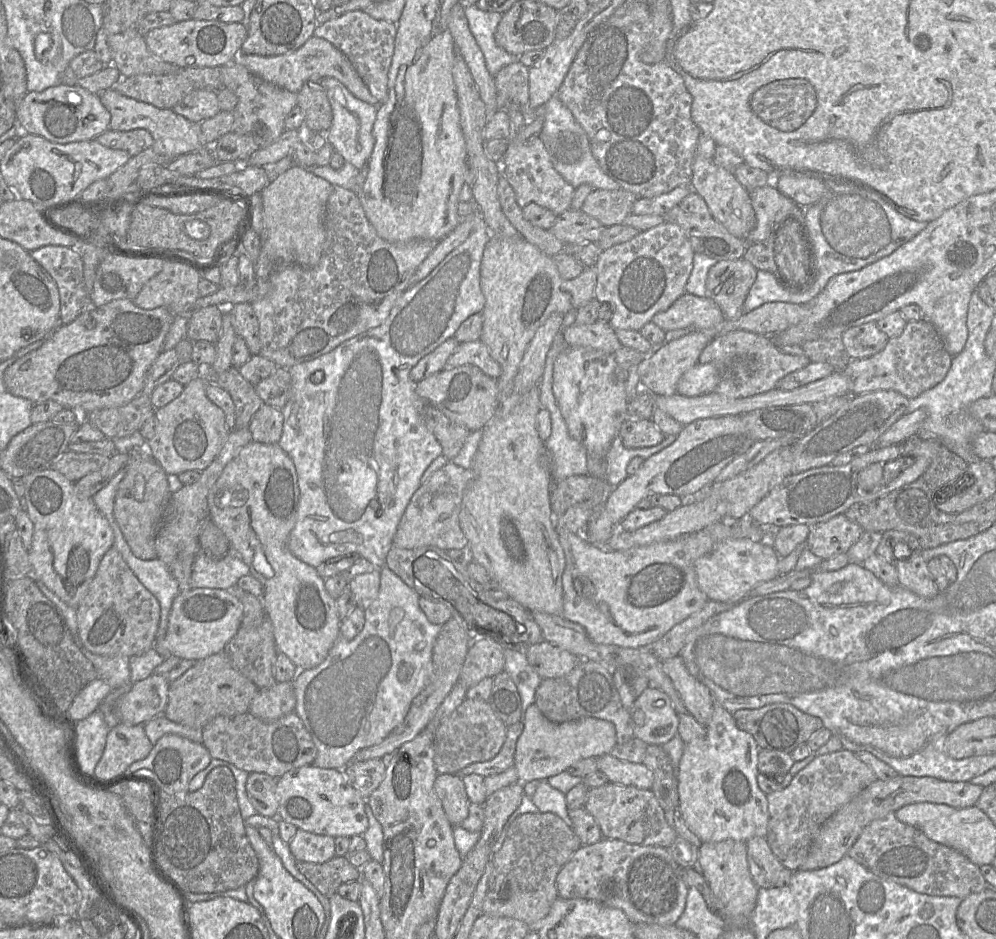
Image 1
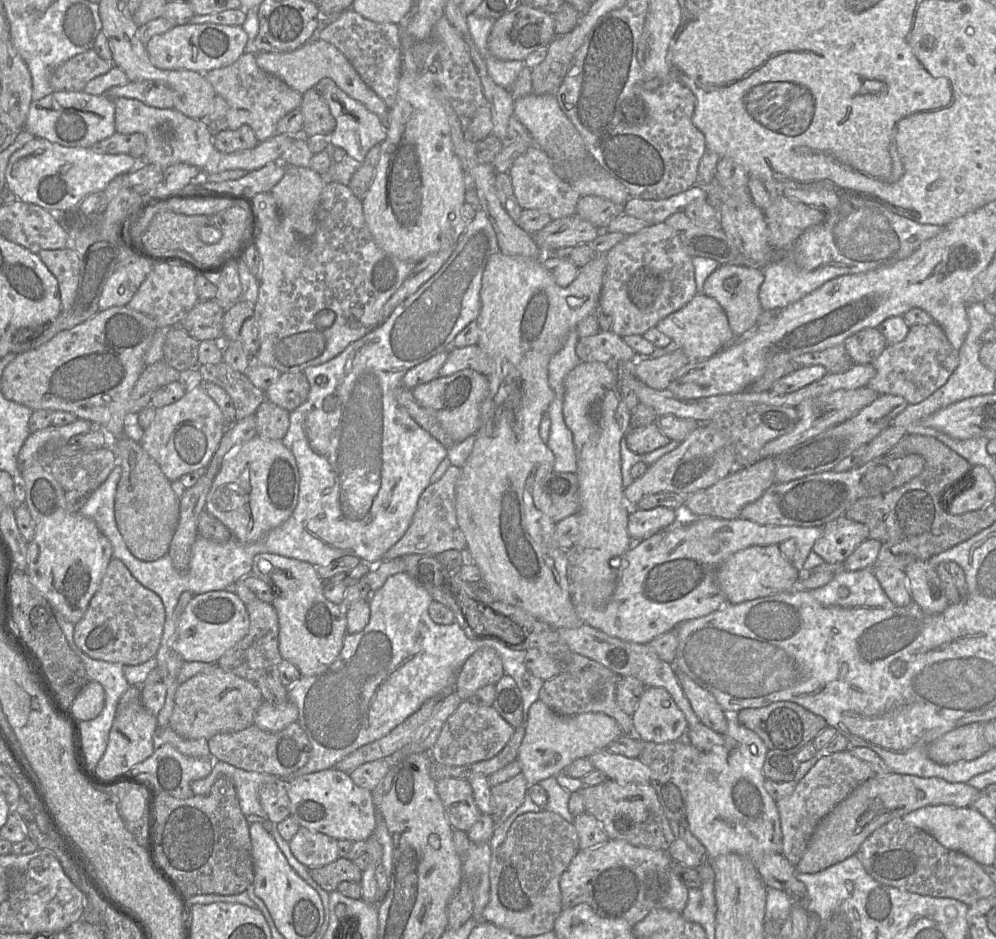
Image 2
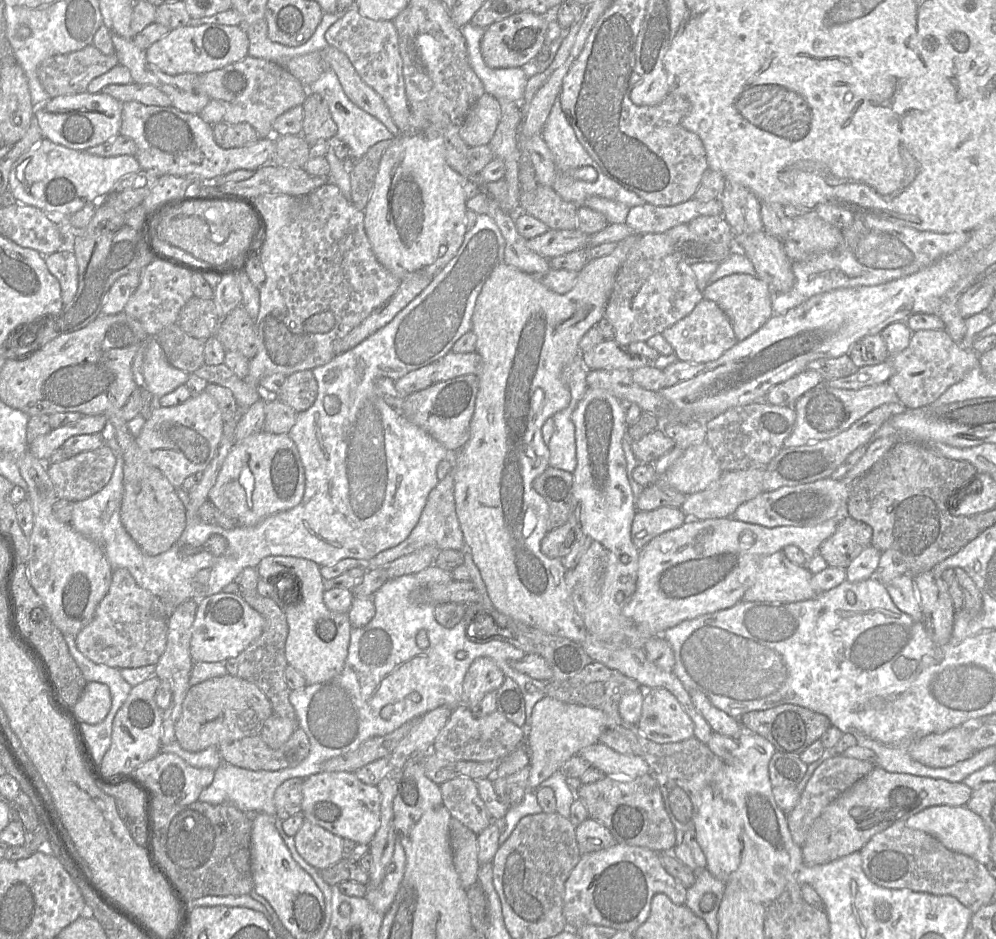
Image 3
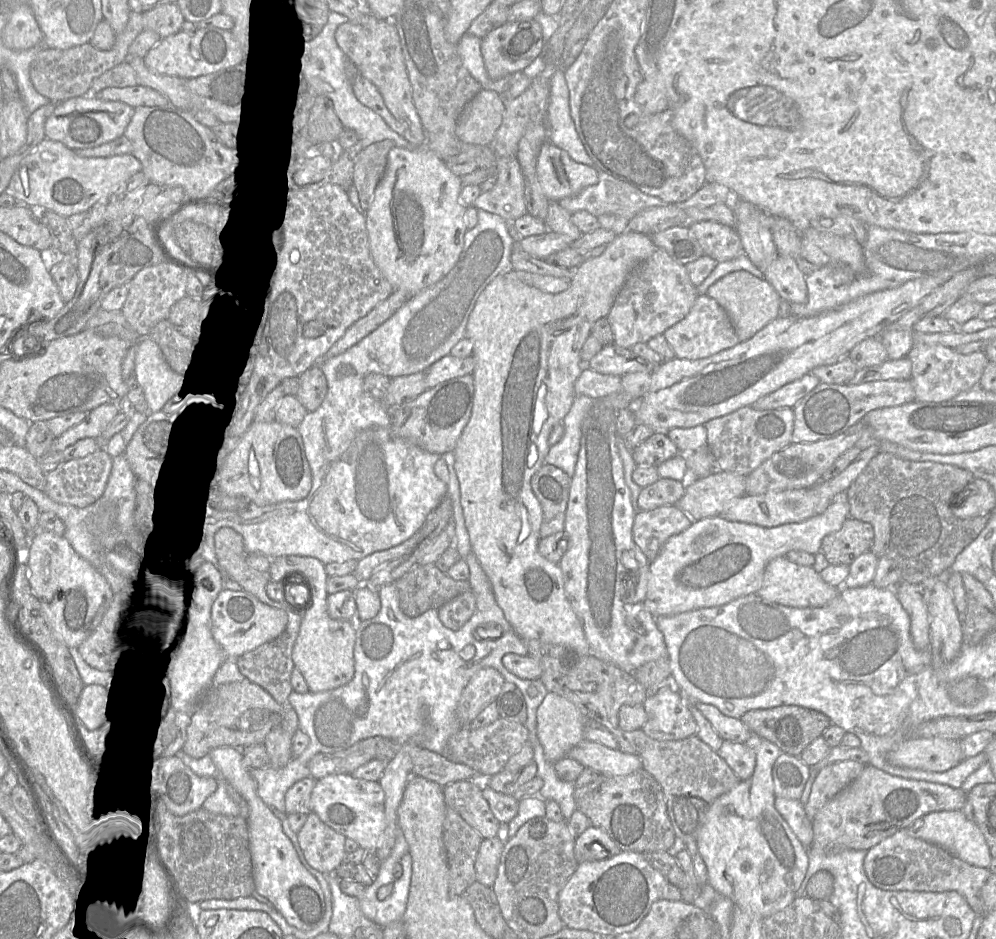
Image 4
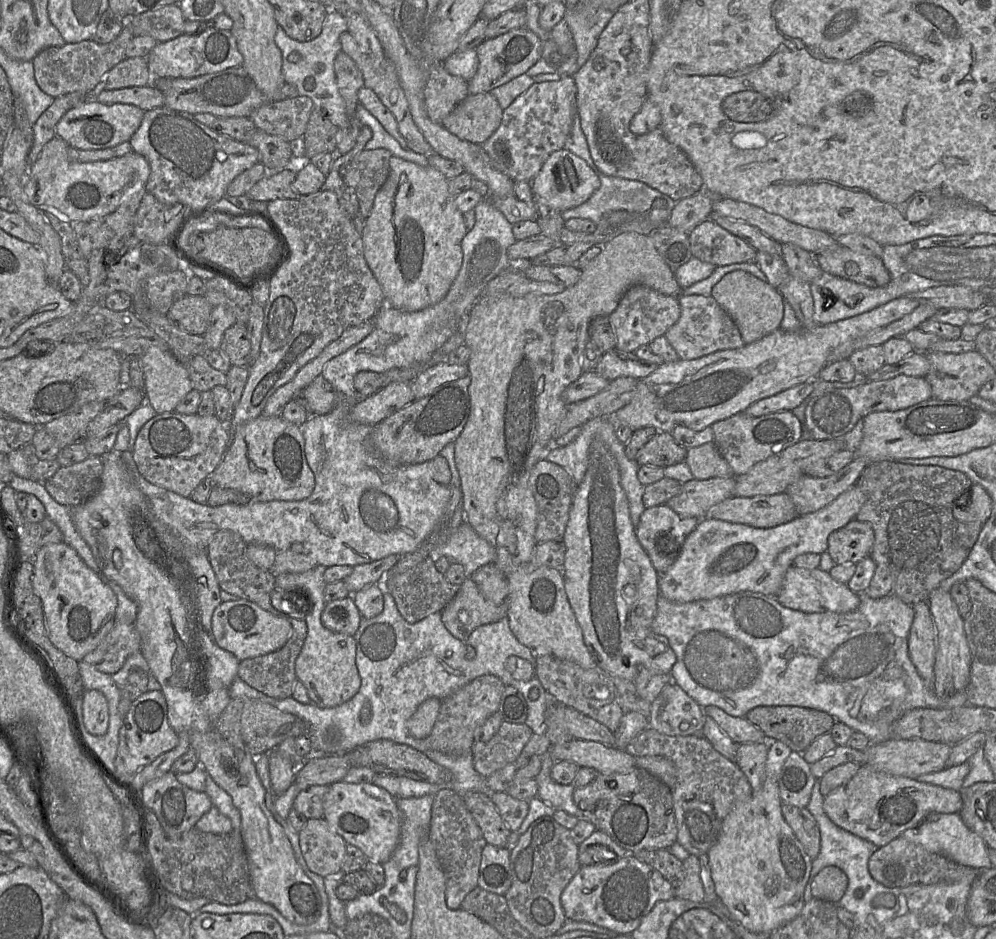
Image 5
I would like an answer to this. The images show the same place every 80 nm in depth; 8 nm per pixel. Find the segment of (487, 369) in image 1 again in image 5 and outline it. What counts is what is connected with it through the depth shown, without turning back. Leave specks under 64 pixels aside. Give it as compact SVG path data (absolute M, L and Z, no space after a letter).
M447 360L431 365L421 371L411 383L414 398L422 399L441 385L463 378L467 374L467 365L450 364Z

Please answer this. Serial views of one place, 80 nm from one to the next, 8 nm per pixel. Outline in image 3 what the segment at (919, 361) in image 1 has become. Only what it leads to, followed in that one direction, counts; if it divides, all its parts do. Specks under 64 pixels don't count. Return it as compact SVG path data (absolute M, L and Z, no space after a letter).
M945 329L913 332L909 345L890 356L889 361L893 366L893 374L887 383L906 409L930 405L950 386L961 381L973 367L980 365L979 355L955 342Z

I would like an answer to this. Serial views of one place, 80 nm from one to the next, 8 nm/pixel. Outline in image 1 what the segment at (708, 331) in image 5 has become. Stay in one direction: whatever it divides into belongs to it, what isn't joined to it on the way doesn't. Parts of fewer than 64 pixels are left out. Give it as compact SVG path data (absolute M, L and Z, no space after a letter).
M685 293L667 310L655 314L652 322L665 332L677 329L707 331L717 328L724 319L713 299Z

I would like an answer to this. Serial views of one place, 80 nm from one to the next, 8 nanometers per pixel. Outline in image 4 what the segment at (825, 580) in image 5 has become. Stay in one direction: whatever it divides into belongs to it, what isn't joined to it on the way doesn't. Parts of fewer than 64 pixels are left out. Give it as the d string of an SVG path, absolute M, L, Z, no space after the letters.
M784 556L771 560L765 568L761 588L756 592L759 597L788 607L808 608L822 607L832 601L841 587L827 584L813 566L801 566Z

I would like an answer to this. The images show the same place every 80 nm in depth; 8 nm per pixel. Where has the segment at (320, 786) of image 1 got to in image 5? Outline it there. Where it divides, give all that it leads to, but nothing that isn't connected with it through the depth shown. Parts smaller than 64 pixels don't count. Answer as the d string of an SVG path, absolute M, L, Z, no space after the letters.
M335 782L328 787L323 798L325 819L347 844L361 849L366 858L384 864L396 849L401 832L402 815L396 798L386 789L373 783Z

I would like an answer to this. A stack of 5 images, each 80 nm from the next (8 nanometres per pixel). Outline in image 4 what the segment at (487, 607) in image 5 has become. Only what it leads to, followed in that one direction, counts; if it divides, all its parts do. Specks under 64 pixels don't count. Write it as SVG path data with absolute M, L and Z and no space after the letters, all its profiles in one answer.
M468 590L438 609L438 617L442 624L450 630L459 630L474 614L476 597Z

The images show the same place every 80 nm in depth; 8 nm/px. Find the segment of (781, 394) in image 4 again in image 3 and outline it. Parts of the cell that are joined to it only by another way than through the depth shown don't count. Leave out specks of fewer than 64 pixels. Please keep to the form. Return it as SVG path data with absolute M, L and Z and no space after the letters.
M805 369L787 381L772 387L764 400L772 405L793 406L803 394L822 382L824 380L818 372Z

